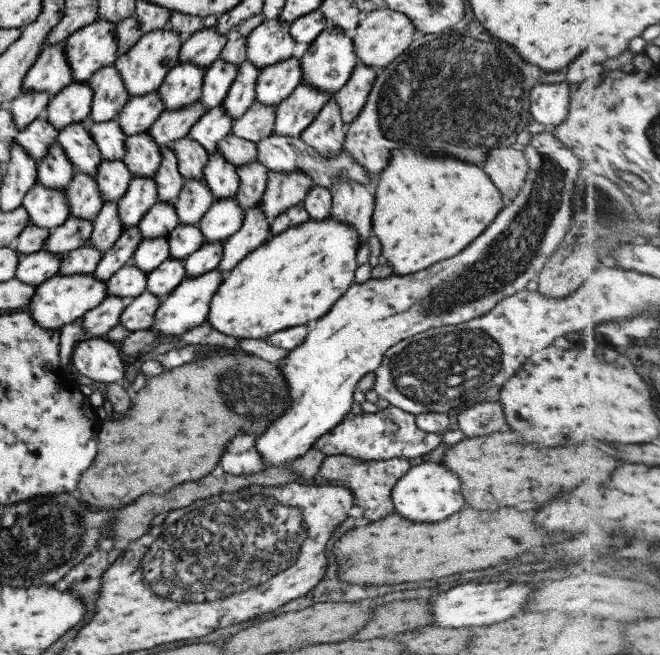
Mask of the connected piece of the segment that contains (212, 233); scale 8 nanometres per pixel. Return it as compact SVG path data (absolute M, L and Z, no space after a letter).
M233 197L215 200L197 223L204 243L222 244L241 226L243 215Z

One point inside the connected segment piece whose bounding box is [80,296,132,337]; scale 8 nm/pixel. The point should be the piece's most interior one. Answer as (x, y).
(96, 322)

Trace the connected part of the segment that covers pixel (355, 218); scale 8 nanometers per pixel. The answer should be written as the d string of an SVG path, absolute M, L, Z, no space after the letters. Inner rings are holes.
M335 180L329 186L329 216L337 222L345 222L355 228L359 245L371 236L371 215L374 195L371 187L357 181Z

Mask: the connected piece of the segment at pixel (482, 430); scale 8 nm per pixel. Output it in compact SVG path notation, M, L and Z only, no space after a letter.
M488 400L481 402L483 404L469 406L456 416L456 430L461 430L461 434L465 438L497 432L497 430L503 430L503 426L505 426L503 412L497 401L493 404L489 404Z

